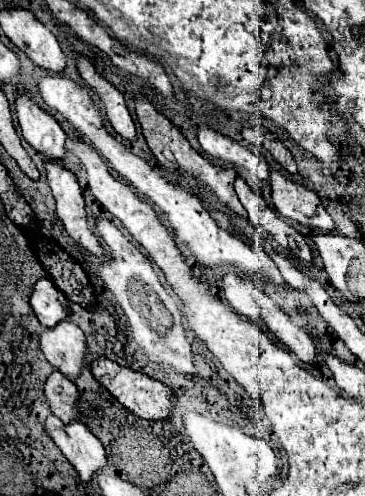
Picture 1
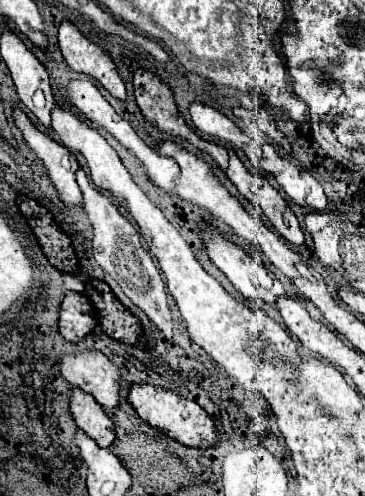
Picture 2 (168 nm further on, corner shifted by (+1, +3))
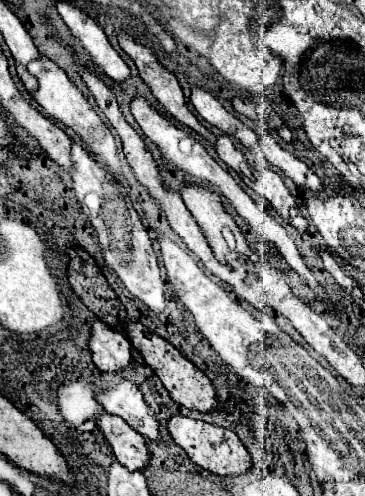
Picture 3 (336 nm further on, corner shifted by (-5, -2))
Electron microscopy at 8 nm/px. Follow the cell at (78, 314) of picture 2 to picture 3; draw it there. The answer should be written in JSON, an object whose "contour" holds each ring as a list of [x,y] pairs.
{"contour":[[[92,318],[88,350],[96,368],[100,368],[102,372],[116,372],[130,366],[130,348],[132,346],[122,332],[108,328],[108,324],[100,322],[98,318]]]}

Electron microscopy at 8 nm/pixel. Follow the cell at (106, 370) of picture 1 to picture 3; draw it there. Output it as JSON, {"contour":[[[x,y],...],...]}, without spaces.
{"contour":[[[180,414],[168,418],[166,428],[168,428],[170,436],[174,438],[174,442],[178,446],[182,446],[186,450],[186,454],[190,456],[190,460],[194,464],[198,464],[200,468],[206,468],[214,474],[224,476],[224,474],[242,474],[252,466],[248,450],[244,448],[240,438],[228,428],[222,428],[222,426],[216,426],[216,424],[210,424],[210,422],[204,422],[204,420],[180,416]]]}

